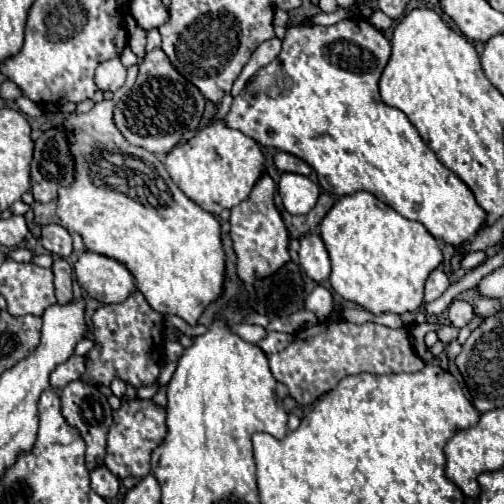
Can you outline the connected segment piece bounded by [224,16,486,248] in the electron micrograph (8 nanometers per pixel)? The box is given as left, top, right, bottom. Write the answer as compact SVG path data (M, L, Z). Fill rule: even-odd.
M362 16L360 26L358 18L344 18L334 26L290 24L286 40L282 40L282 52L248 80L248 90L234 98L232 110L224 120L230 128L238 128L258 144L290 152L308 162L318 174L318 184L324 192L332 196L354 194L358 190L372 192L404 218L422 222L434 238L442 238L458 248L476 236L486 220L486 212L474 202L470 188L438 162L406 114L382 102L378 80L390 60L390 52L392 46L384 34Z

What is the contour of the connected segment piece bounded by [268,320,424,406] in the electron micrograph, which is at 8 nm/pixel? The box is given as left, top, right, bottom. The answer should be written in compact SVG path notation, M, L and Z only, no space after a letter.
M326 320L312 328L300 330L290 346L282 352L270 354L270 370L274 378L288 386L290 396L308 406L322 394L336 388L336 384L352 374L394 374L394 372L418 372L424 362L410 348L406 338L406 324L400 328L388 328L374 322L352 324L346 320Z

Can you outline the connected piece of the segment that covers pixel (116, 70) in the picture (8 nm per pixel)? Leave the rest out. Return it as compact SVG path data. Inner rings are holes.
M120 58L106 60L104 64L98 64L94 80L96 80L96 86L98 86L102 92L106 92L106 90L116 92L116 90L122 88L124 82L126 82L126 68L124 68L124 64L120 62Z

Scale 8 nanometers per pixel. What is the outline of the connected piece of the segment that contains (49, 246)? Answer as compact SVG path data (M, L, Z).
M60 224L42 226L42 246L54 256L70 256L72 254L72 236Z

